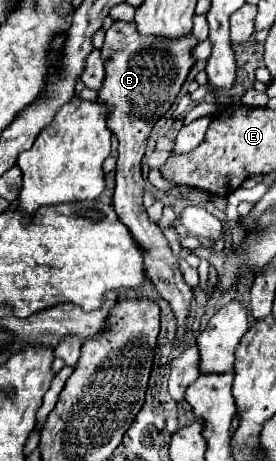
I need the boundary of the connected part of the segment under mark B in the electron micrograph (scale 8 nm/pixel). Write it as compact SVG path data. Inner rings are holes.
M117 20L107 30L105 44L101 48L101 58L105 64L105 80L99 90L99 102L107 102L111 106L109 128L119 140L119 156L115 170L115 192L113 192L113 208L119 220L129 228L131 236L145 250L145 274L153 282L159 296L171 306L177 332L175 340L181 342L187 334L187 316L191 308L191 288L185 284L179 260L173 256L171 246L157 224L149 222L147 212L143 208L143 176L141 176L141 160L145 154L145 144L151 134L155 122L175 104L177 94L195 64L193 48L197 46L197 38L193 34L185 34L181 38L161 38L161 36L145 36L137 30L135 22Z

